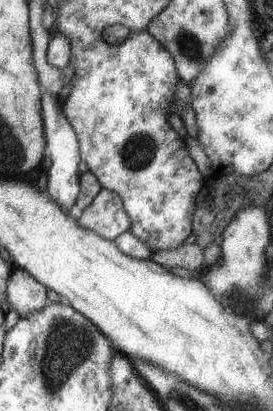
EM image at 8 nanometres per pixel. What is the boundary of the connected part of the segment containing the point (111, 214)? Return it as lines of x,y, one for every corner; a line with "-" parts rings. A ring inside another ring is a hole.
102,188
87,208
77,214
82,227
93,229
102,237
114,240
130,230
132,222
125,210
123,199
112,190

